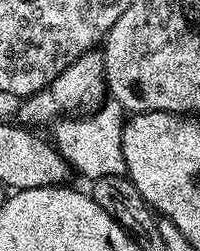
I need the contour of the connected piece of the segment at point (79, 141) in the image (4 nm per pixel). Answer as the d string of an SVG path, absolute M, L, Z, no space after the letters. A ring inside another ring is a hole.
M107 98L101 107L89 113L78 113L73 117L63 117L53 124L52 142L75 172L87 175L93 181L100 177L126 175L124 149L122 148L122 125L124 112L120 101Z

